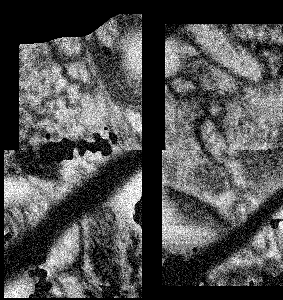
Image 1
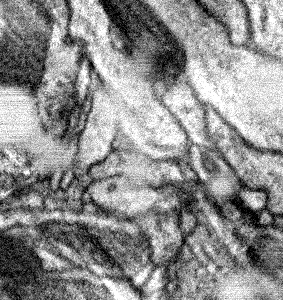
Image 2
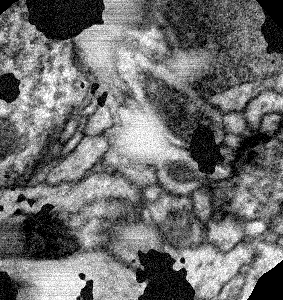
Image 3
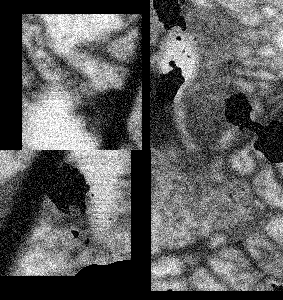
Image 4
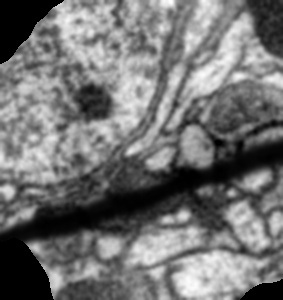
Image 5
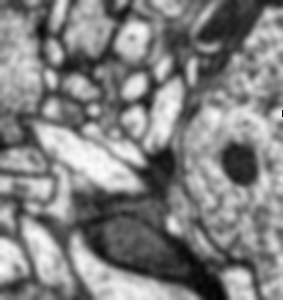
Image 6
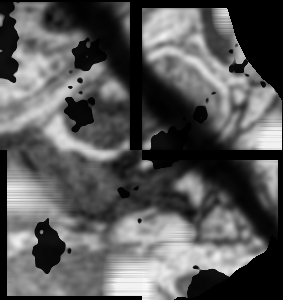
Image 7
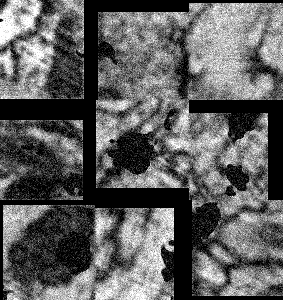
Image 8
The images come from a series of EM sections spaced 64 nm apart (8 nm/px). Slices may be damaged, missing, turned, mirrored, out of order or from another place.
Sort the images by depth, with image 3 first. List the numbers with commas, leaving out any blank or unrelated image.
3, 2, 8, 4, 6, 1, 5, 7

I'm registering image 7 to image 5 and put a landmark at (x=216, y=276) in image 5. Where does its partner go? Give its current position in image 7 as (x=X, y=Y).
(x=168, y=262)

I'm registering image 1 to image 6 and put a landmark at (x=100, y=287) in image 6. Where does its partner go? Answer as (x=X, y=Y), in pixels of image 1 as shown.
(x=218, y=185)

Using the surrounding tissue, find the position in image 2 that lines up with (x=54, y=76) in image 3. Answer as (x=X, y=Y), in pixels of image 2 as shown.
(x=18, y=159)

